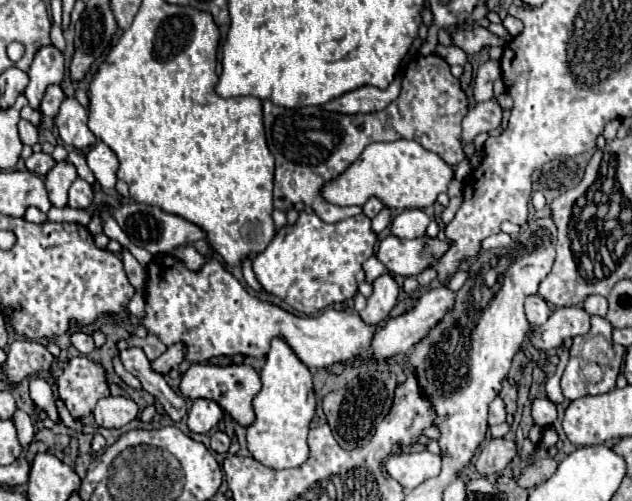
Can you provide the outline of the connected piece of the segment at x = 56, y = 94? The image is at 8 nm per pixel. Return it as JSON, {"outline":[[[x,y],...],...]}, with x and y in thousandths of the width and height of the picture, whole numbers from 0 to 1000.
{"outline":[[[79,172],[73,180],[73,188],[70,188],[70,196],[66,196],[66,208],[63,208],[66,228],[76,232],[76,236],[85,236],[92,228],[92,216],[95,216],[95,208],[98,208],[101,196],[104,192],[101,192],[101,184],[98,184],[95,172]]]}

